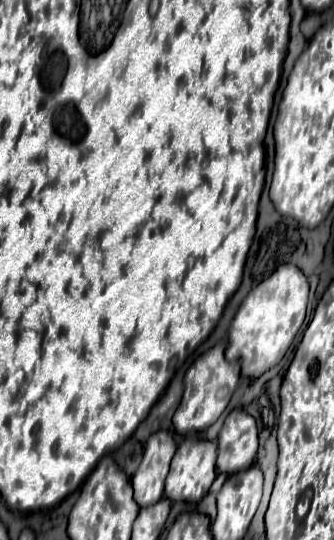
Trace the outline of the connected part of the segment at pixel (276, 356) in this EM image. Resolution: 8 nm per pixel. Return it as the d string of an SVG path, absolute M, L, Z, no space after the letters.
M294 263L280 265L270 277L266 277L246 295L230 325L226 347L226 359L242 361L242 377L256 379L284 357L300 325L304 323L306 303L308 303L308 279Z

